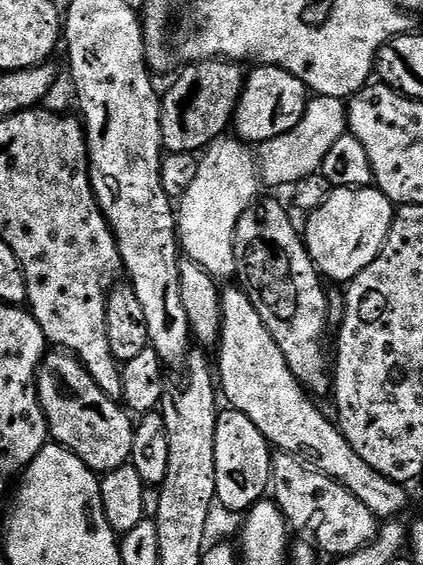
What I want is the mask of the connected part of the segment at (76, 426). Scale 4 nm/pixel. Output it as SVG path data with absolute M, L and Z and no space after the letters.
M63 350L49 351L36 371L36 393L46 414L51 439L82 458L93 472L103 474L118 470L131 461L133 417L100 389L75 356Z

